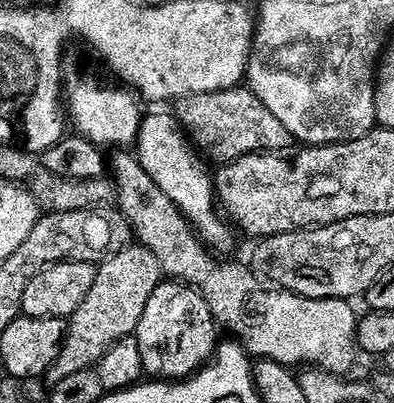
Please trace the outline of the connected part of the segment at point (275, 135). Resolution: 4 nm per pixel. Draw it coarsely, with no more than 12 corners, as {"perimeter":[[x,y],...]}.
{"perimeter":[[249,86],[187,103],[198,151],[229,165],[282,153],[291,128]]}

